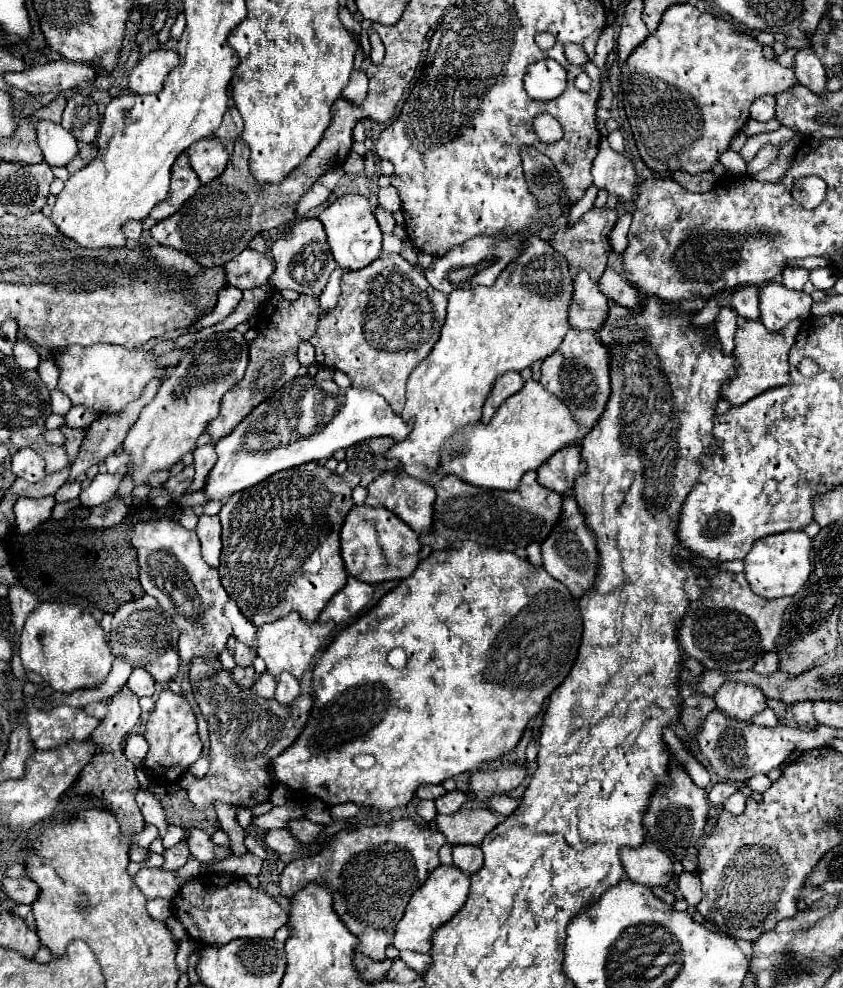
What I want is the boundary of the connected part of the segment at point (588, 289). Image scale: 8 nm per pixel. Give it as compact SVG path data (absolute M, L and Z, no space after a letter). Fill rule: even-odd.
M581 270L573 280L573 296L569 304L569 324L575 330L593 330L597 332L607 320L609 304L607 298L599 292L597 282Z

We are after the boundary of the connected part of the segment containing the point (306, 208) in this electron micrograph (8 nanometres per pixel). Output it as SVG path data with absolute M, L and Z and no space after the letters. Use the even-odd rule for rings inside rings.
M319 182L313 184L313 188L307 190L307 192L299 198L299 202L297 202L297 208L295 208L297 218L303 218L307 212L311 212L313 208L321 206L327 198L329 198L329 190L327 190L323 184L319 184Z

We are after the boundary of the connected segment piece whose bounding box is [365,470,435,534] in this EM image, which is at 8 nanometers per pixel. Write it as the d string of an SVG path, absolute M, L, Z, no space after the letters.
M383 472L375 482L367 486L369 496L365 504L383 506L395 510L399 504L401 518L419 534L431 528L431 512L435 502L435 488L415 480L413 476L403 476L401 472Z

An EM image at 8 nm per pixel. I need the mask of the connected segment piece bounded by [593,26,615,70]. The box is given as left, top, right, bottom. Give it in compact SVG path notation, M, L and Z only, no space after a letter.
M607 26L605 32L599 36L599 42L597 42L597 54L595 54L595 64L603 70L605 68L605 60L607 60L607 54L615 48L615 32L613 32L613 26Z

